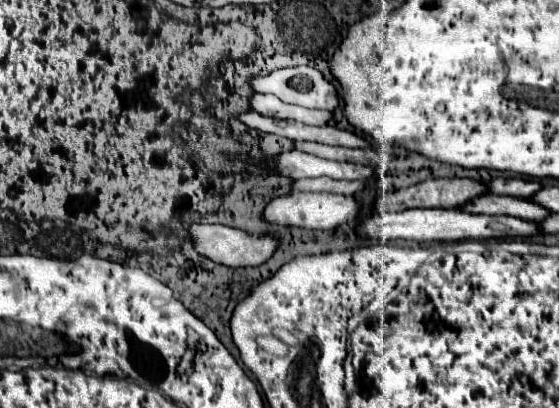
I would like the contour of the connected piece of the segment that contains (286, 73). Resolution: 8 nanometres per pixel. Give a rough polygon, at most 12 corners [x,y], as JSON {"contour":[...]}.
{"contour":[[315,67],[277,69],[251,81],[285,103],[335,111],[339,93]]}

